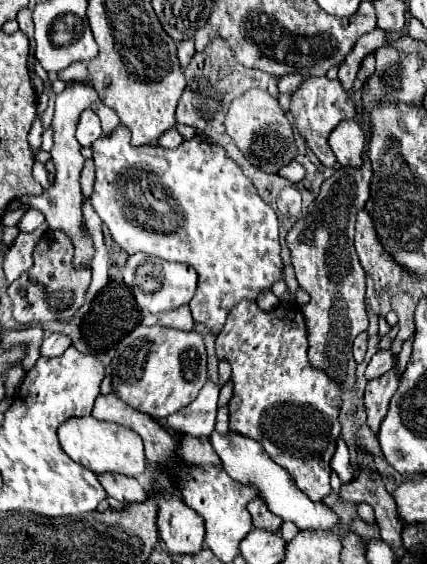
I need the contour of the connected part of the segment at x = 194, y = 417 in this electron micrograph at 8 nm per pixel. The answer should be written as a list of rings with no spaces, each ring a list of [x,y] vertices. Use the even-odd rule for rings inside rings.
[[[207,380],[197,400],[191,402],[187,408],[181,408],[173,416],[169,416],[167,424],[173,430],[179,430],[183,434],[187,432],[189,436],[209,436],[215,428],[217,398],[219,398],[219,384]]]

